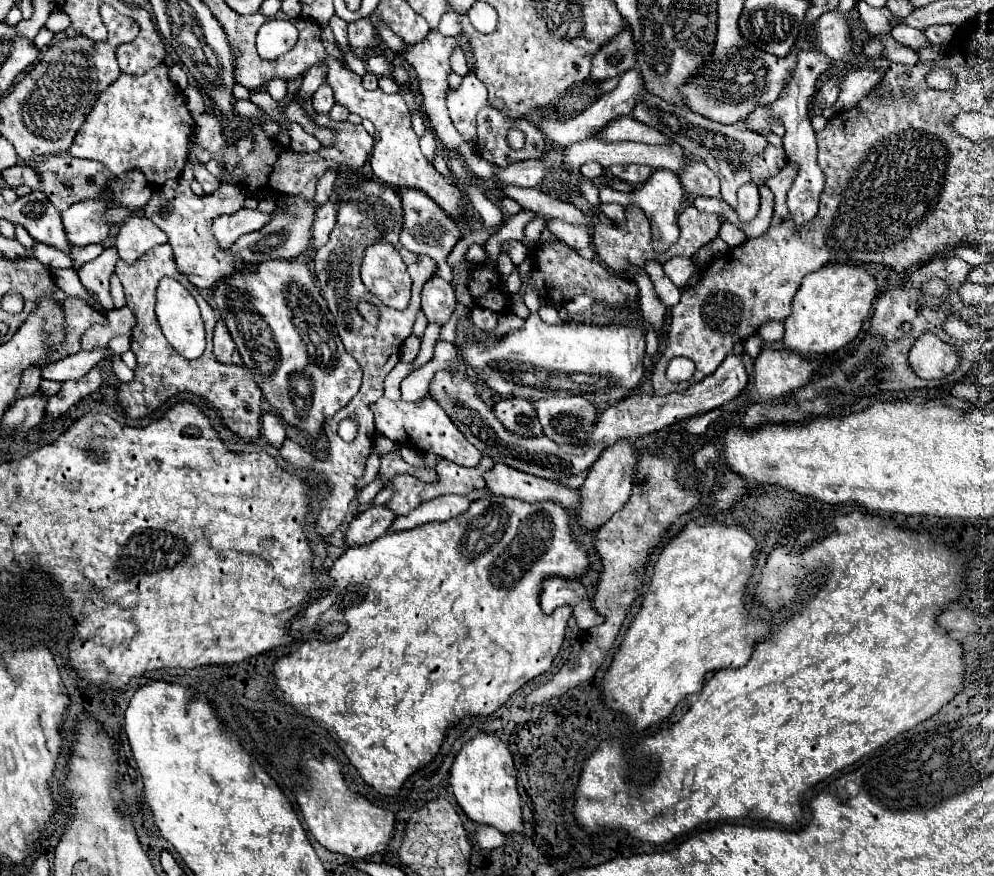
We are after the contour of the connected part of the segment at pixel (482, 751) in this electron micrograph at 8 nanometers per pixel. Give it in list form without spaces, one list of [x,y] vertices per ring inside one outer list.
[[[480,731],[470,741],[466,741],[452,763],[450,787],[458,805],[472,821],[492,825],[502,833],[522,833],[522,809],[520,795],[516,791],[516,769],[512,755],[500,737]]]

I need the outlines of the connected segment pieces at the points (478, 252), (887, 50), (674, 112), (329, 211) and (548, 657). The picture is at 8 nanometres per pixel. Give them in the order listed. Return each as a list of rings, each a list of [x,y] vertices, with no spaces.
[[[473,244],[466,253],[466,259],[467,261],[474,263],[474,264],[480,264],[479,262],[484,262],[486,259],[486,253],[483,247],[479,244]]]
[[[870,35],[868,41],[880,41],[882,43],[882,57],[892,63],[904,63],[904,65],[916,65],[918,53],[900,45],[892,39],[892,35]]]
[[[644,95],[636,109],[632,111],[634,119],[658,129],[660,133],[664,133],[670,141],[678,143],[684,151],[688,151],[690,155],[702,159],[720,179],[722,185],[722,199],[736,209],[736,189],[744,183],[750,181],[750,163],[754,157],[762,155],[762,149],[768,145],[766,137],[760,133],[752,133],[746,129],[740,129],[740,125],[720,125],[714,123],[710,119],[704,119],[692,111],[688,111],[686,107],[680,105],[670,105],[664,99],[656,97],[656,95]]]
[[[332,199],[318,209],[316,219],[314,219],[314,233],[312,233],[310,247],[318,249],[328,241],[328,235],[336,225],[336,213],[338,213],[338,207],[336,207],[336,201]]]
[[[488,491],[490,497],[482,497],[478,501],[472,501],[468,511],[464,511],[458,517],[452,517],[448,521],[432,521],[418,525],[408,531],[394,531],[378,537],[376,541],[368,545],[358,545],[350,547],[340,555],[340,559],[332,565],[330,571],[340,571],[340,573],[352,573],[348,575],[348,581],[352,585],[362,587],[364,601],[355,603],[345,610],[347,619],[347,629],[336,637],[334,641],[322,641],[322,639],[308,639],[302,643],[302,647],[290,655],[284,655],[278,659],[274,665],[274,675],[276,675],[276,695],[298,709],[300,713],[306,713],[308,717],[320,721],[336,743],[346,751],[348,759],[352,765],[358,769],[362,779],[372,785],[378,793],[382,795],[396,795],[402,783],[420,767],[428,765],[432,757],[438,753],[446,727],[450,723],[456,723],[458,719],[466,715],[490,715],[494,713],[500,705],[508,701],[508,697],[520,689],[524,683],[534,679],[536,675],[542,675],[554,661],[554,657],[560,651],[560,645],[564,641],[564,631],[566,631],[566,621],[572,615],[570,607],[556,609],[552,615],[542,613],[540,607],[540,591],[542,583],[550,577],[562,577],[562,579],[580,579],[582,575],[588,573],[590,569],[590,555],[586,547],[572,535],[572,513],[564,509],[558,503],[526,503],[520,499],[496,495]]]

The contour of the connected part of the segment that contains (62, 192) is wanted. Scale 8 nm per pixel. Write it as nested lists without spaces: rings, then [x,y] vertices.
[[[68,151],[66,153],[58,153],[58,155],[50,155],[46,159],[38,159],[32,165],[40,173],[40,177],[42,177],[40,189],[48,195],[48,199],[52,201],[52,205],[58,211],[68,209],[76,201],[84,201],[84,199],[98,197],[104,191],[106,181],[112,179],[112,173],[104,165],[100,165],[98,161],[72,157]]]

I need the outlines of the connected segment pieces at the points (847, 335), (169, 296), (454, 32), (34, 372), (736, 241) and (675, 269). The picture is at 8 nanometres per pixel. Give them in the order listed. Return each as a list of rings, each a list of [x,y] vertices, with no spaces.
[[[824,265],[808,273],[794,297],[792,315],[786,317],[784,337],[778,341],[780,347],[802,357],[820,357],[842,349],[860,333],[872,311],[874,297],[876,281],[860,265]]]
[[[164,277],[158,285],[158,303],[156,303],[156,317],[164,337],[168,339],[168,343],[186,359],[198,359],[204,353],[206,347],[206,333],[202,327],[202,317],[200,317],[200,309],[194,301],[194,297],[184,289],[182,283]]]
[[[444,13],[442,21],[438,25],[438,31],[446,37],[458,37],[460,35],[460,23],[458,23],[458,15],[456,13]]]
[[[36,367],[26,369],[26,373],[22,373],[22,385],[20,385],[16,397],[26,397],[30,393],[36,393],[40,381],[42,381],[42,377],[40,377],[40,371]]]
[[[727,221],[721,225],[718,236],[726,242],[730,248],[740,246],[748,240],[739,228]]]
[[[674,257],[666,263],[664,271],[678,287],[684,287],[690,281],[690,277],[700,271],[700,268],[697,267],[699,267],[699,264],[695,264],[691,258]]]

